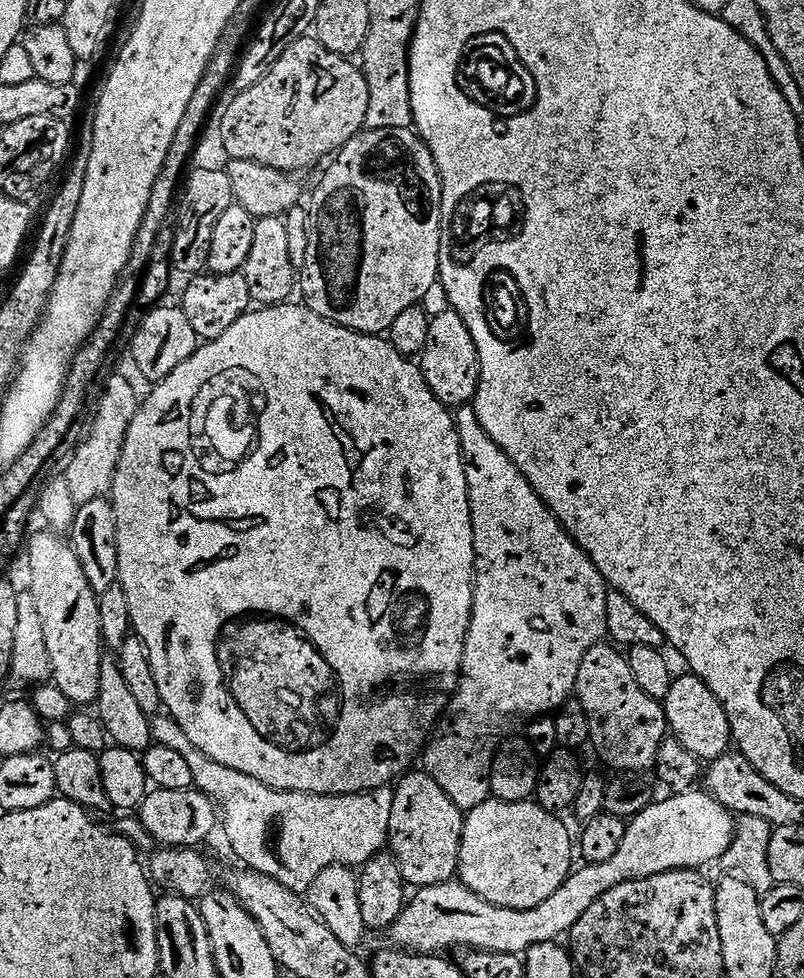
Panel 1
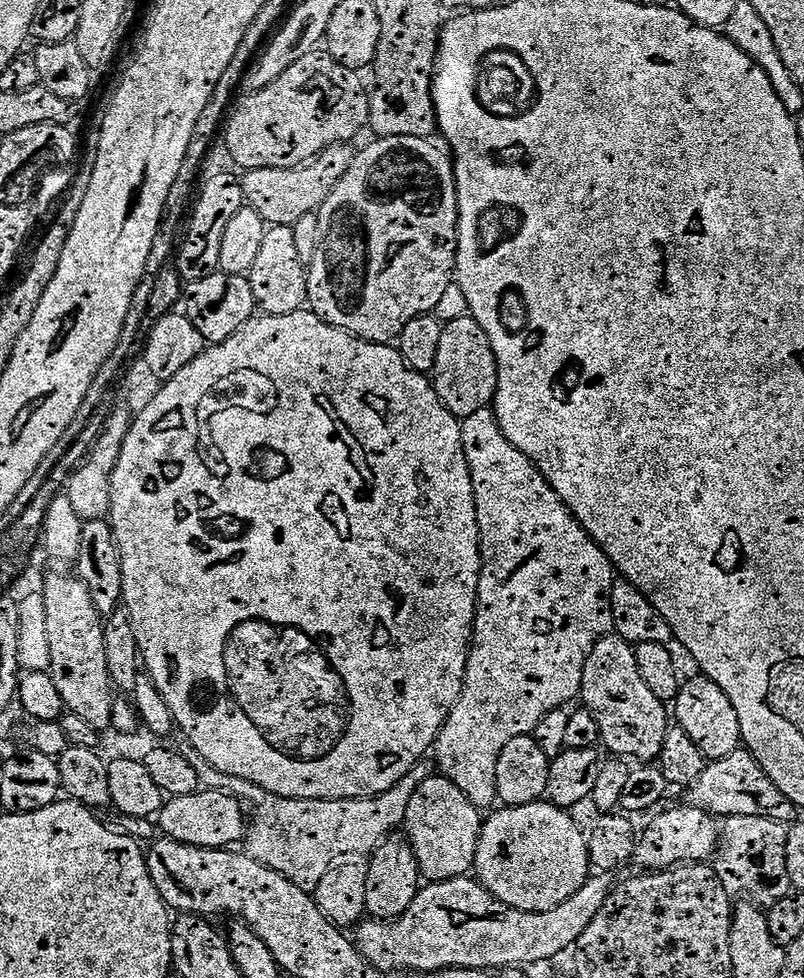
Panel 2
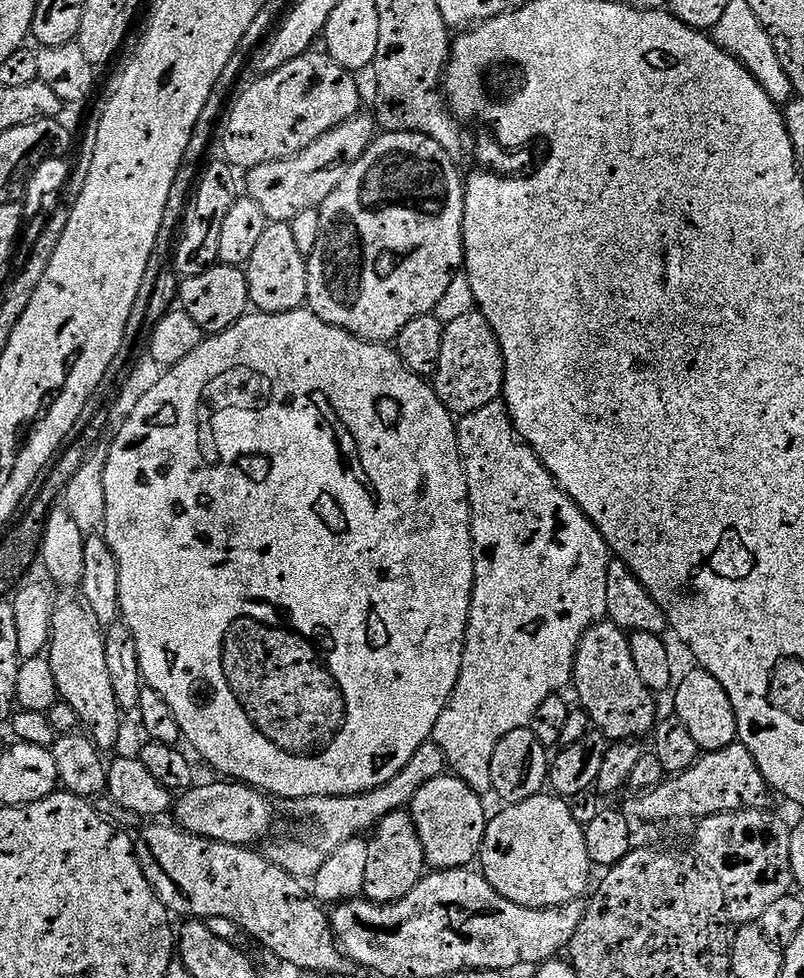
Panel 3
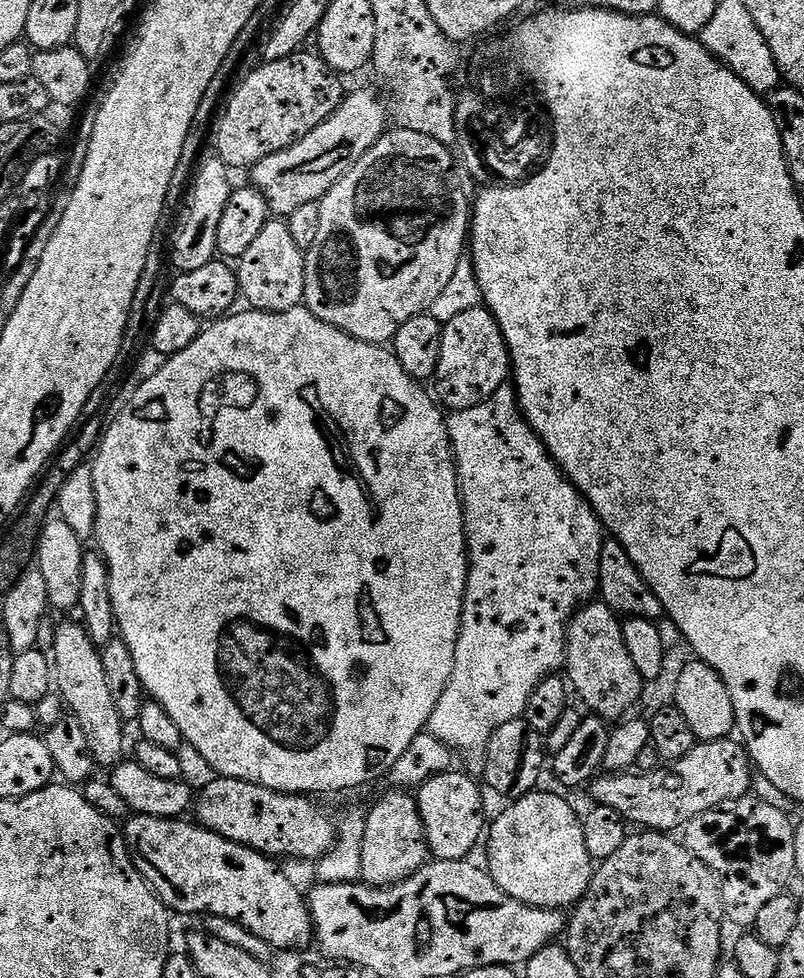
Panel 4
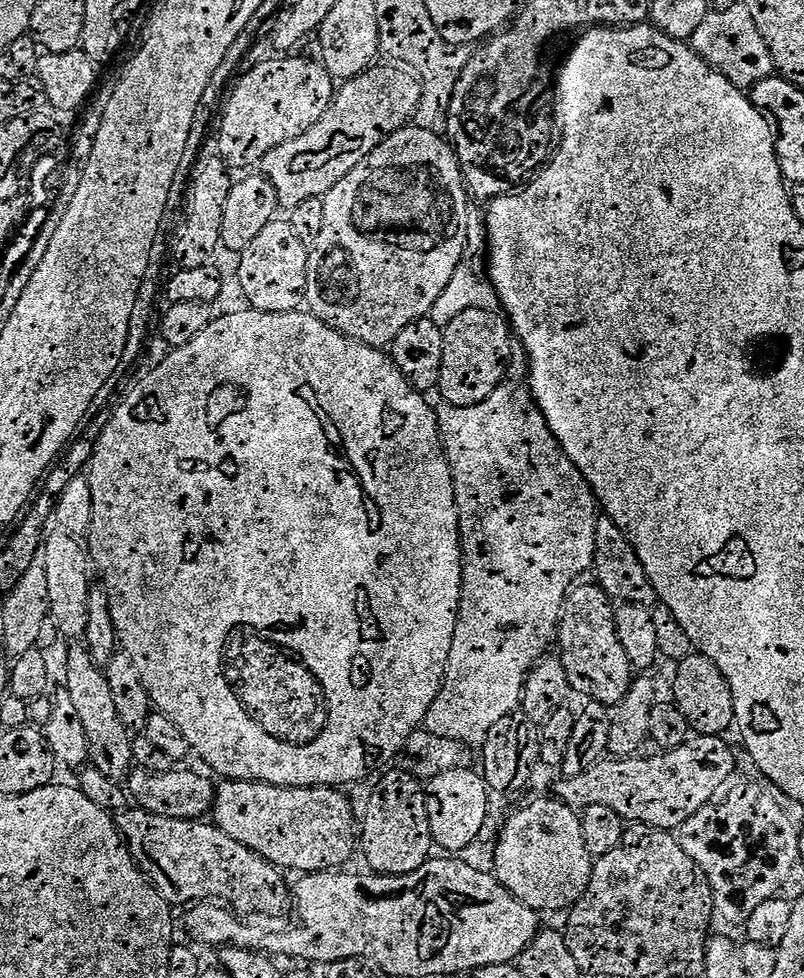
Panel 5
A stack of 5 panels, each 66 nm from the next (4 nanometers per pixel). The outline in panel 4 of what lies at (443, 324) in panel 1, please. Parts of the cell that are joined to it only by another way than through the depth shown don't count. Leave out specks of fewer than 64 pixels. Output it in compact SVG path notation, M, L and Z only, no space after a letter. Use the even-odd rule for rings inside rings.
M468 308L458 313L449 324L443 325L434 385L435 395L445 409L461 412L478 406L483 400L489 400L498 389L505 387L509 376L508 347L498 322L487 308Z

